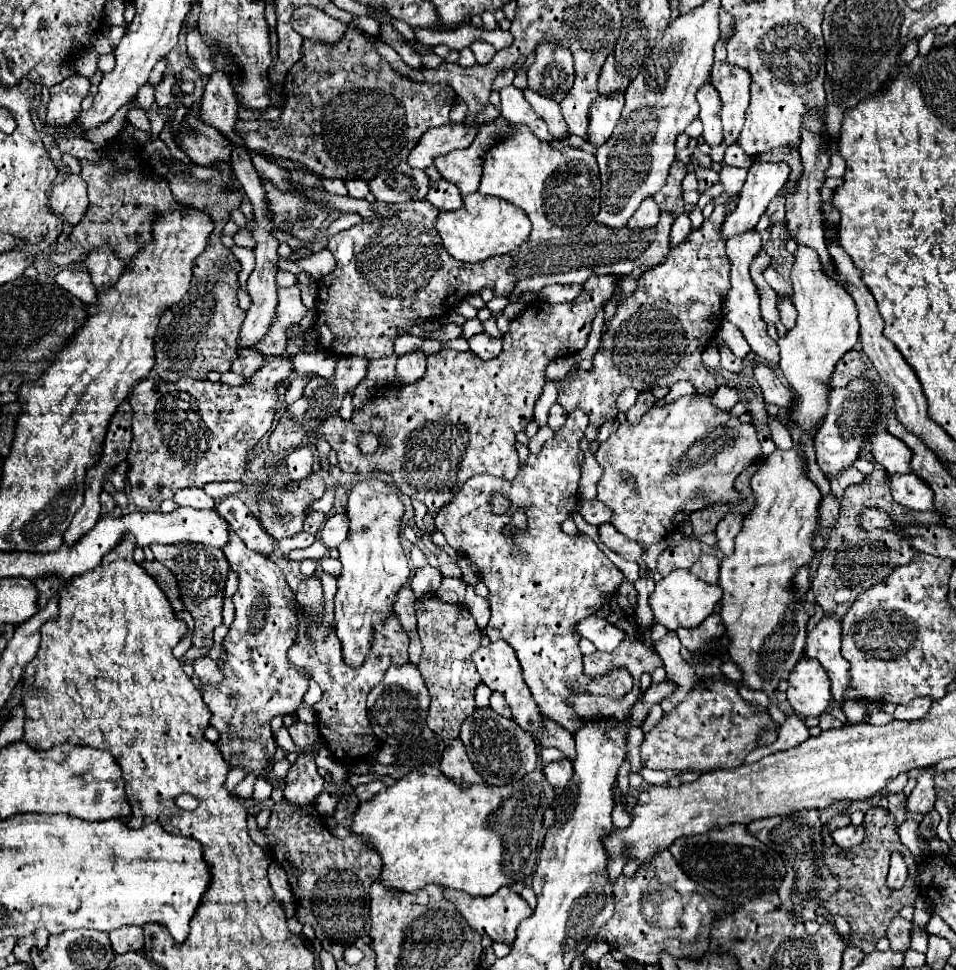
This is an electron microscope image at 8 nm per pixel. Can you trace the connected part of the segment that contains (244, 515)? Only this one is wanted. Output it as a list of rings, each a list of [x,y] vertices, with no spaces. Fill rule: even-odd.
[[[228,496],[222,502],[218,502],[216,510],[222,514],[222,518],[226,518],[226,522],[230,522],[230,528],[242,538],[242,542],[246,542],[246,546],[266,558],[274,556],[274,538],[270,538],[258,518],[250,512],[250,508],[238,498],[238,496]]]

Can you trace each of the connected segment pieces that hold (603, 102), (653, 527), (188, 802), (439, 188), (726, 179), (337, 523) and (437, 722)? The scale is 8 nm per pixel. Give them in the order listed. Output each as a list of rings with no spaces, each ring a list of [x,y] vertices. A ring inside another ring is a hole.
[[[624,92],[612,96],[598,96],[590,108],[590,144],[602,146],[610,136],[614,126],[618,124],[620,112],[624,106]]]
[[[682,396],[668,406],[652,406],[636,426],[628,420],[622,422],[620,428],[600,444],[594,458],[604,468],[604,474],[598,482],[596,498],[612,510],[610,524],[614,524],[614,528],[628,540],[636,540],[646,550],[648,546],[664,540],[668,532],[678,528],[682,524],[682,516],[690,516],[692,512],[710,506],[714,508],[738,504],[742,496],[734,490],[734,480],[760,456],[762,452],[754,426],[740,424],[740,420],[732,418],[728,412],[716,410],[710,398]],[[624,472],[634,478],[636,488],[624,480]]]
[[[178,794],[174,798],[174,804],[182,810],[194,810],[198,806],[198,800],[192,796],[192,794]]]
[[[436,180],[430,184],[430,190],[426,194],[426,200],[436,206],[438,210],[458,210],[462,208],[462,196],[460,190],[446,182],[446,180]]]
[[[724,166],[720,170],[720,182],[724,184],[724,192],[728,194],[738,194],[744,186],[746,180],[746,168],[734,168],[734,166]]]
[[[336,512],[324,522],[322,532],[320,532],[320,540],[324,542],[326,548],[338,548],[346,540],[348,526],[350,526],[350,522],[346,522],[346,514]]]
[[[438,598],[416,600],[414,610],[416,610],[416,618],[418,618],[418,636],[424,646],[418,668],[420,668],[420,674],[424,678],[424,684],[428,688],[430,700],[432,700],[430,708],[428,708],[426,724],[432,732],[440,734],[446,744],[450,744],[450,746],[446,746],[446,750],[442,754],[440,770],[444,776],[448,776],[452,782],[456,782],[464,788],[474,786],[474,784],[484,784],[482,776],[474,770],[474,766],[466,758],[464,746],[458,738],[460,724],[476,708],[474,690],[480,684],[478,670],[472,662],[472,652],[480,646],[480,630],[476,626],[476,620],[470,614],[470,610],[464,608],[462,604],[446,604],[446,602],[440,602]]]

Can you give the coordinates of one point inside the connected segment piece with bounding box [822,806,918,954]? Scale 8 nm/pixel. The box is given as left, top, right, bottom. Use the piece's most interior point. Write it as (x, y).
(863, 897)

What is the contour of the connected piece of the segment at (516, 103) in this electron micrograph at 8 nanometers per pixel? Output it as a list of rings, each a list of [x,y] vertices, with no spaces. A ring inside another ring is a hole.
[[[506,86],[500,90],[500,100],[502,100],[502,116],[510,122],[510,124],[526,124],[532,128],[532,132],[548,142],[556,142],[560,138],[554,138],[548,128],[546,122],[530,108],[530,104],[526,102],[524,94],[520,88],[516,86]]]

